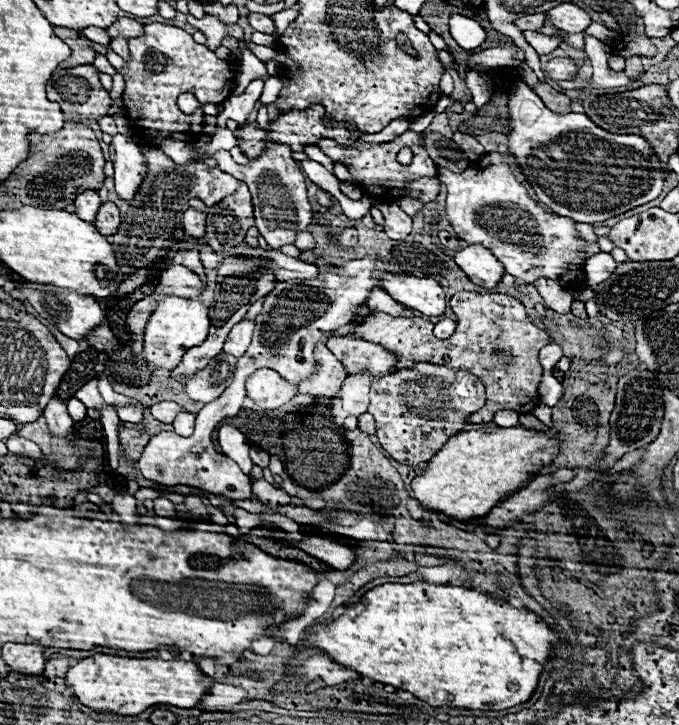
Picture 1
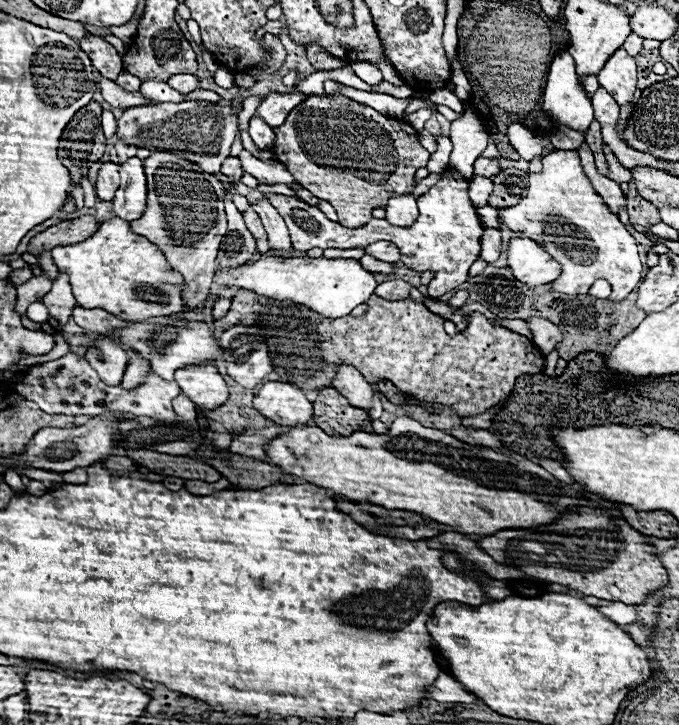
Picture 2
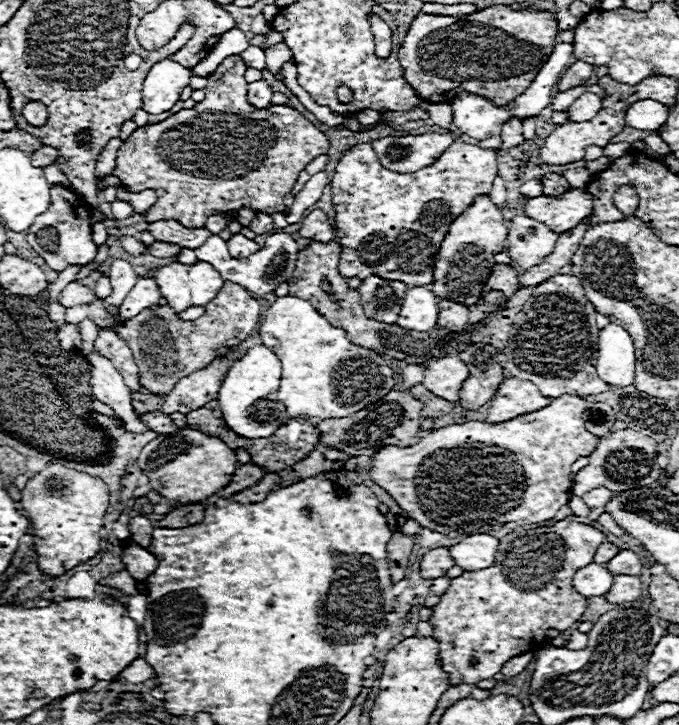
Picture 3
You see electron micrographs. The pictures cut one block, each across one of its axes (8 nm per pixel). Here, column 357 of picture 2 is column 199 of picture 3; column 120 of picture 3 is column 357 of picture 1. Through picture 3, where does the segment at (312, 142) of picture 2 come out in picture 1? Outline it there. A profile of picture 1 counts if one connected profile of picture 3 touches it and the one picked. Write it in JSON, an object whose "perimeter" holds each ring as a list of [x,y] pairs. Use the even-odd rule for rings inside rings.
{"perimeter":[[[412,130],[400,134],[396,140],[384,142],[384,144],[342,146],[342,144],[338,144],[338,142],[332,142],[332,140],[324,138],[324,142],[318,142],[318,146],[320,146],[320,150],[322,150],[326,156],[330,156],[334,162],[346,164],[348,170],[350,170],[350,174],[356,178],[356,182],[358,182],[364,190],[368,190],[368,192],[370,192],[370,186],[376,186],[376,188],[380,188],[380,192],[382,192],[384,196],[400,198],[402,192],[404,192],[404,186],[408,186],[412,180],[424,178],[424,176],[428,176],[428,178],[434,178],[434,176],[436,176],[436,166],[434,166],[432,158],[428,156],[428,152],[424,150],[422,134],[412,132]],[[402,148],[410,148],[412,154],[414,154],[414,158],[412,158],[412,162],[410,162],[408,166],[404,166],[404,164],[400,164],[400,162],[396,160],[396,156],[398,156],[398,152],[400,152]]]}

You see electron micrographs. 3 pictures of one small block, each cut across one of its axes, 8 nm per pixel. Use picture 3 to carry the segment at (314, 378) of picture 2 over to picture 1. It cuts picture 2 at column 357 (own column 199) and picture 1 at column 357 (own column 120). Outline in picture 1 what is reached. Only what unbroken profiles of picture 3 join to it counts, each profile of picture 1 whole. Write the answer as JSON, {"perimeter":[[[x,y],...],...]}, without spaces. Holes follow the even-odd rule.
{"perimeter":[[[474,291],[456,293],[449,302],[457,317],[456,332],[448,340],[438,340],[432,334],[432,322],[424,318],[394,318],[384,312],[372,312],[350,334],[372,344],[384,346],[396,356],[394,370],[412,368],[416,362],[440,364],[452,370],[468,370],[486,386],[486,404],[474,412],[466,422],[492,422],[496,410],[516,410],[520,414],[532,412],[538,404],[538,386],[542,380],[542,366],[538,352],[550,344],[552,338],[534,326],[520,300],[506,294],[480,294]]]}

